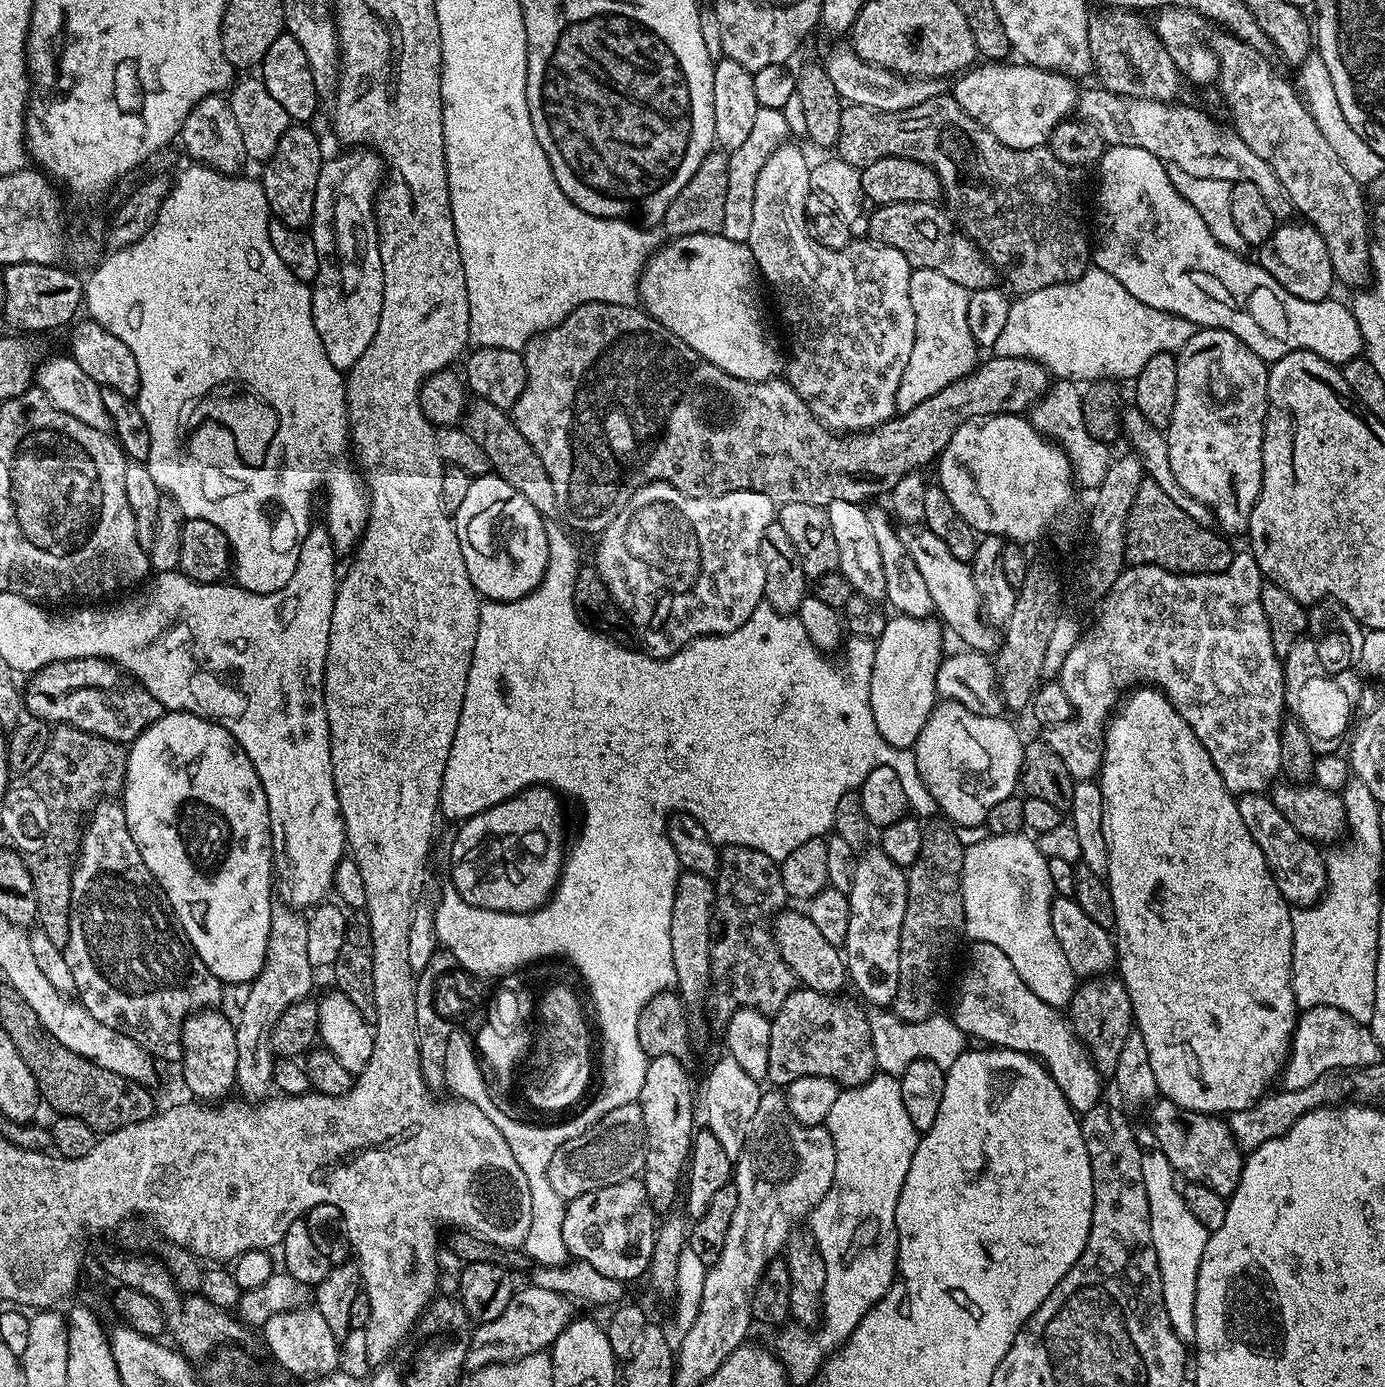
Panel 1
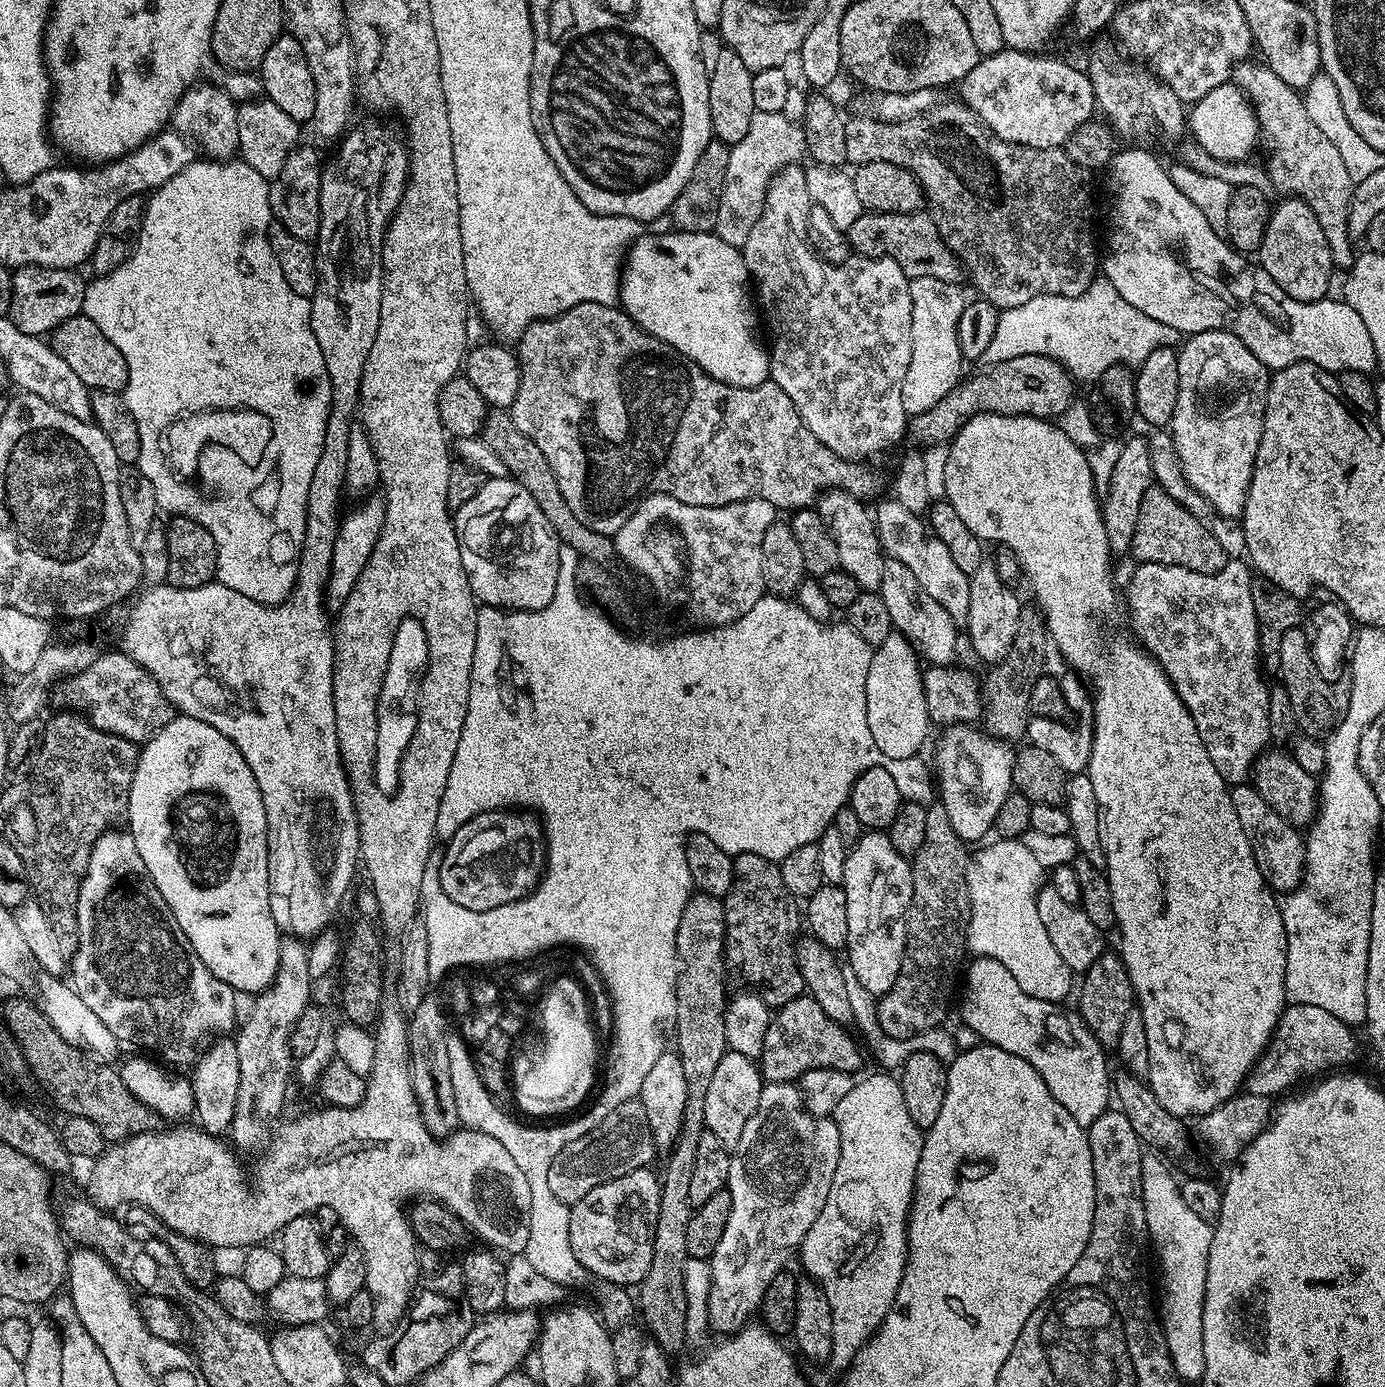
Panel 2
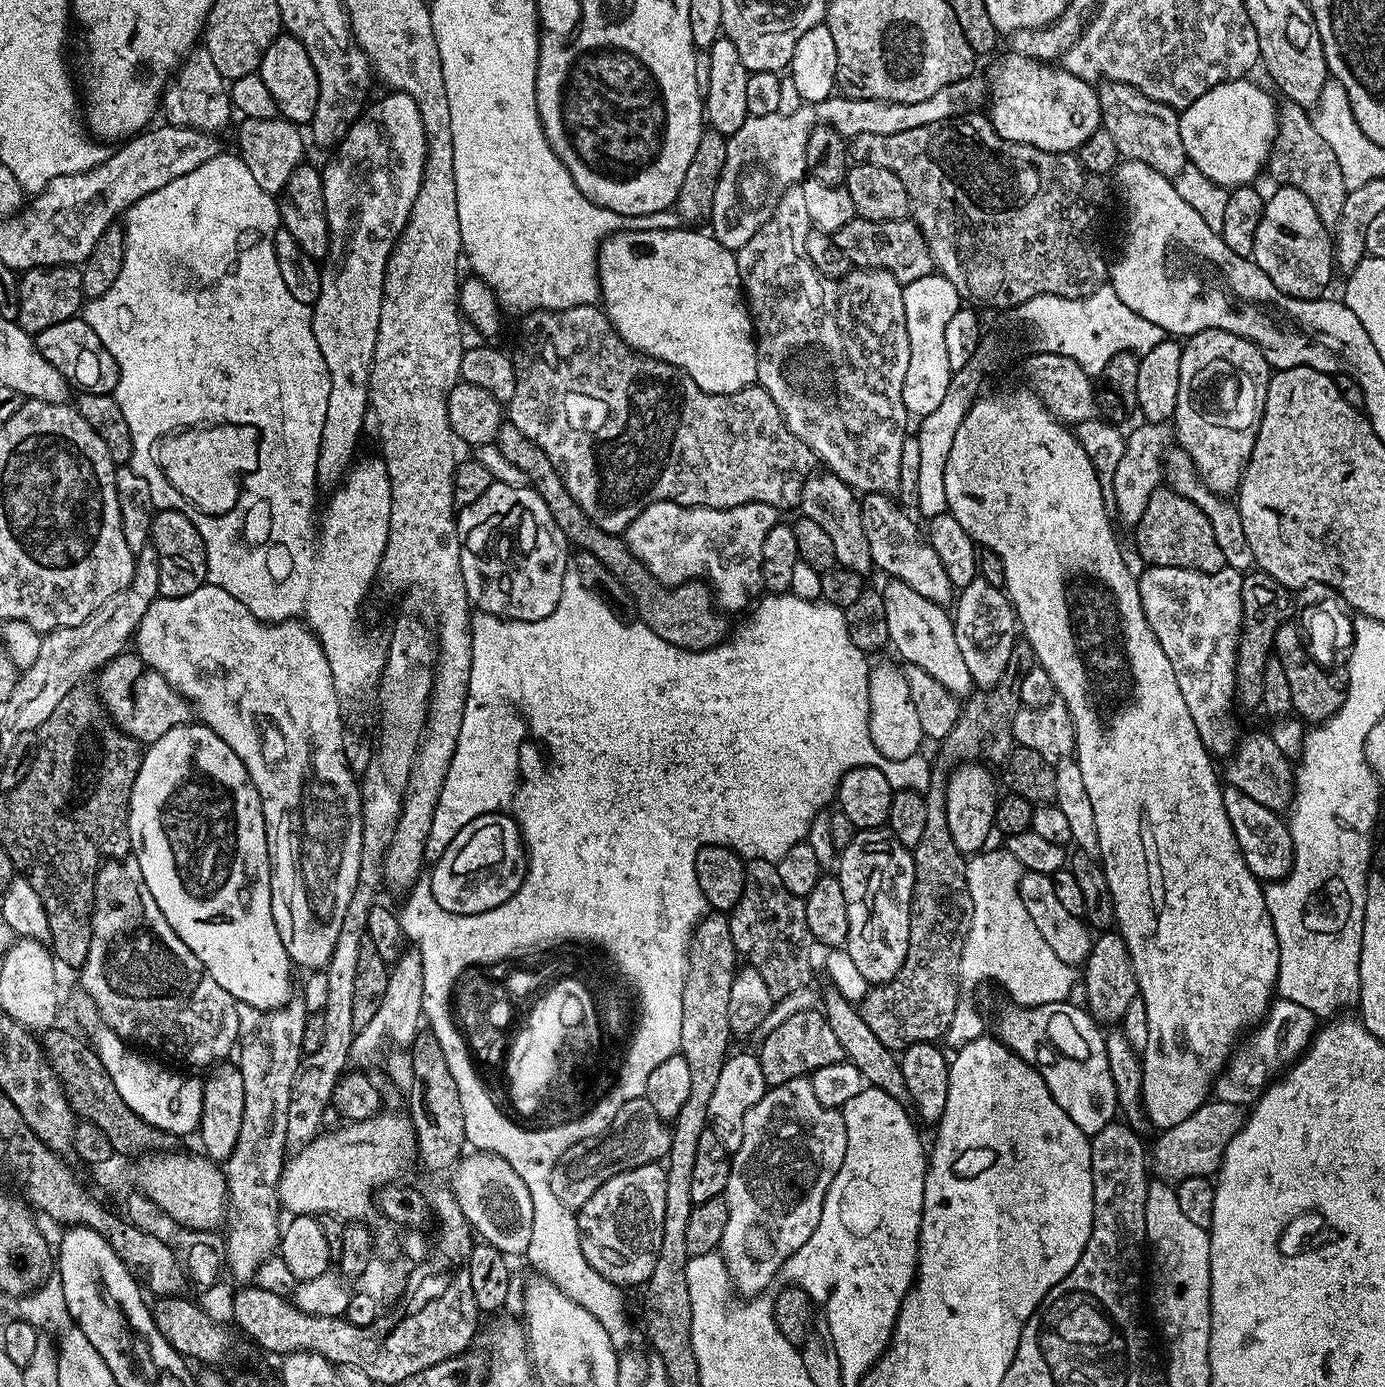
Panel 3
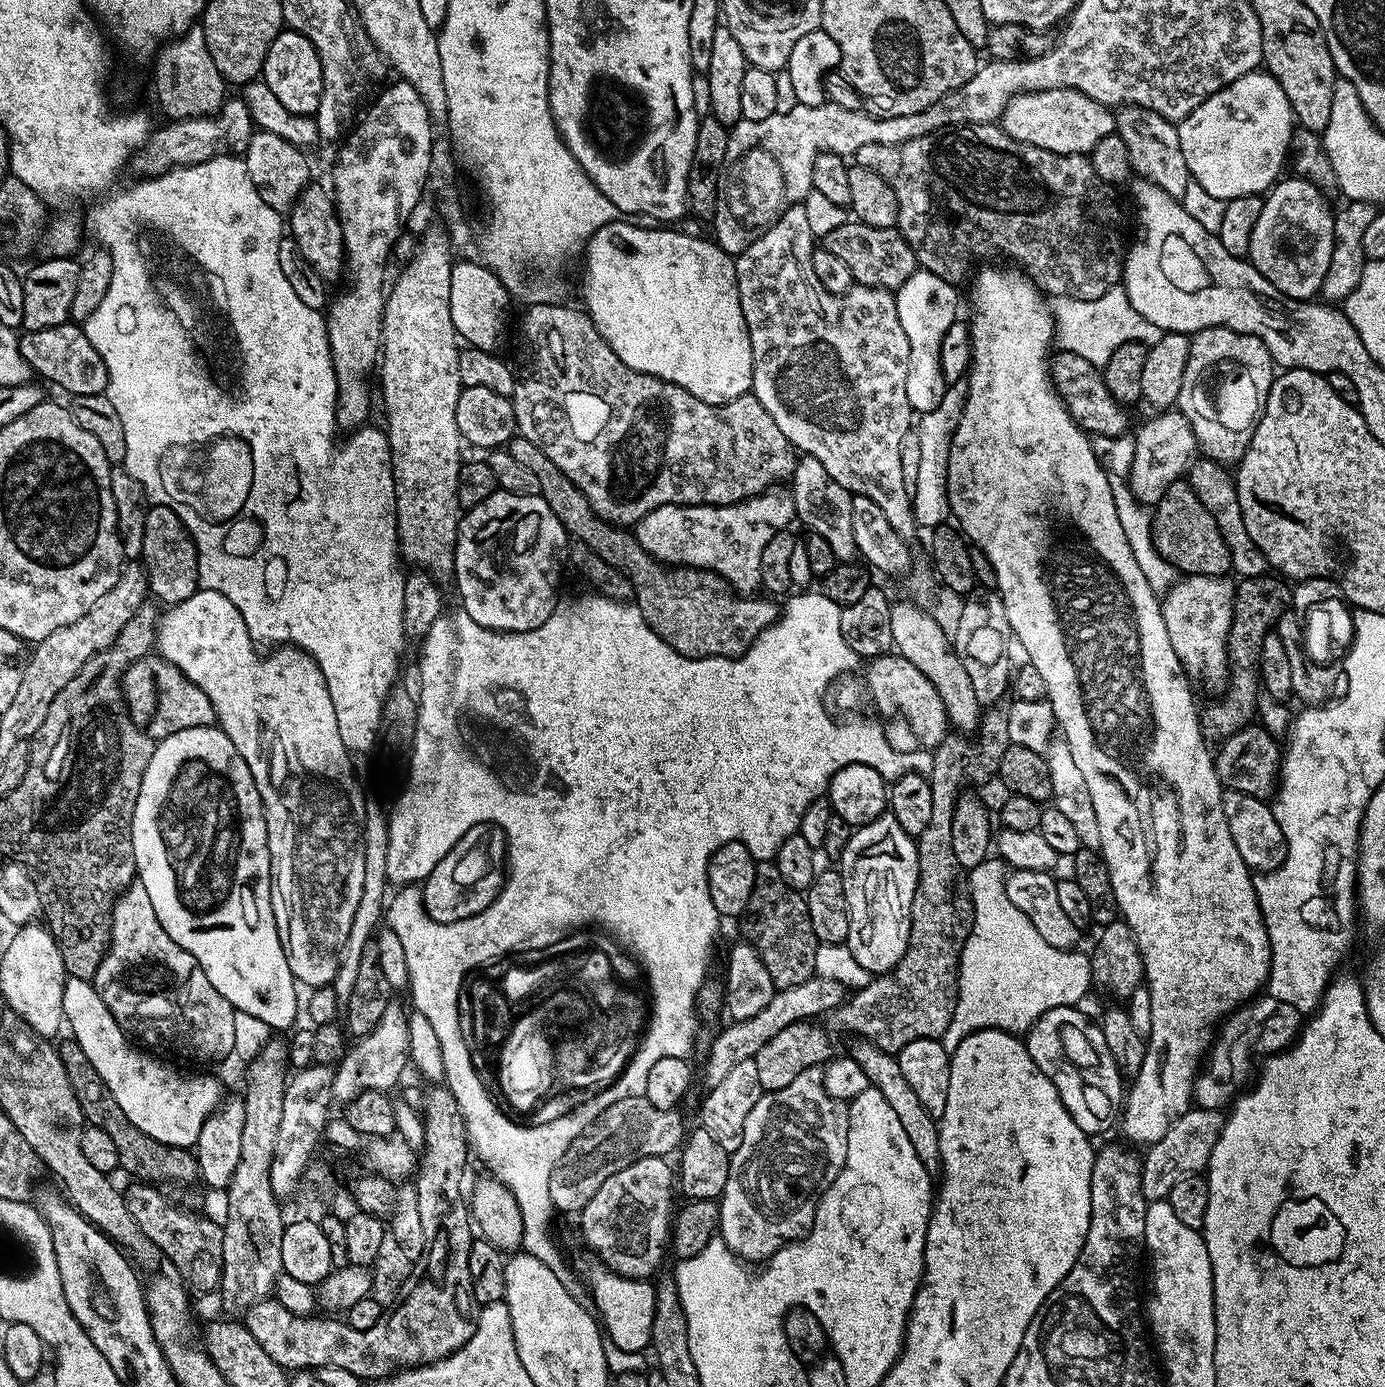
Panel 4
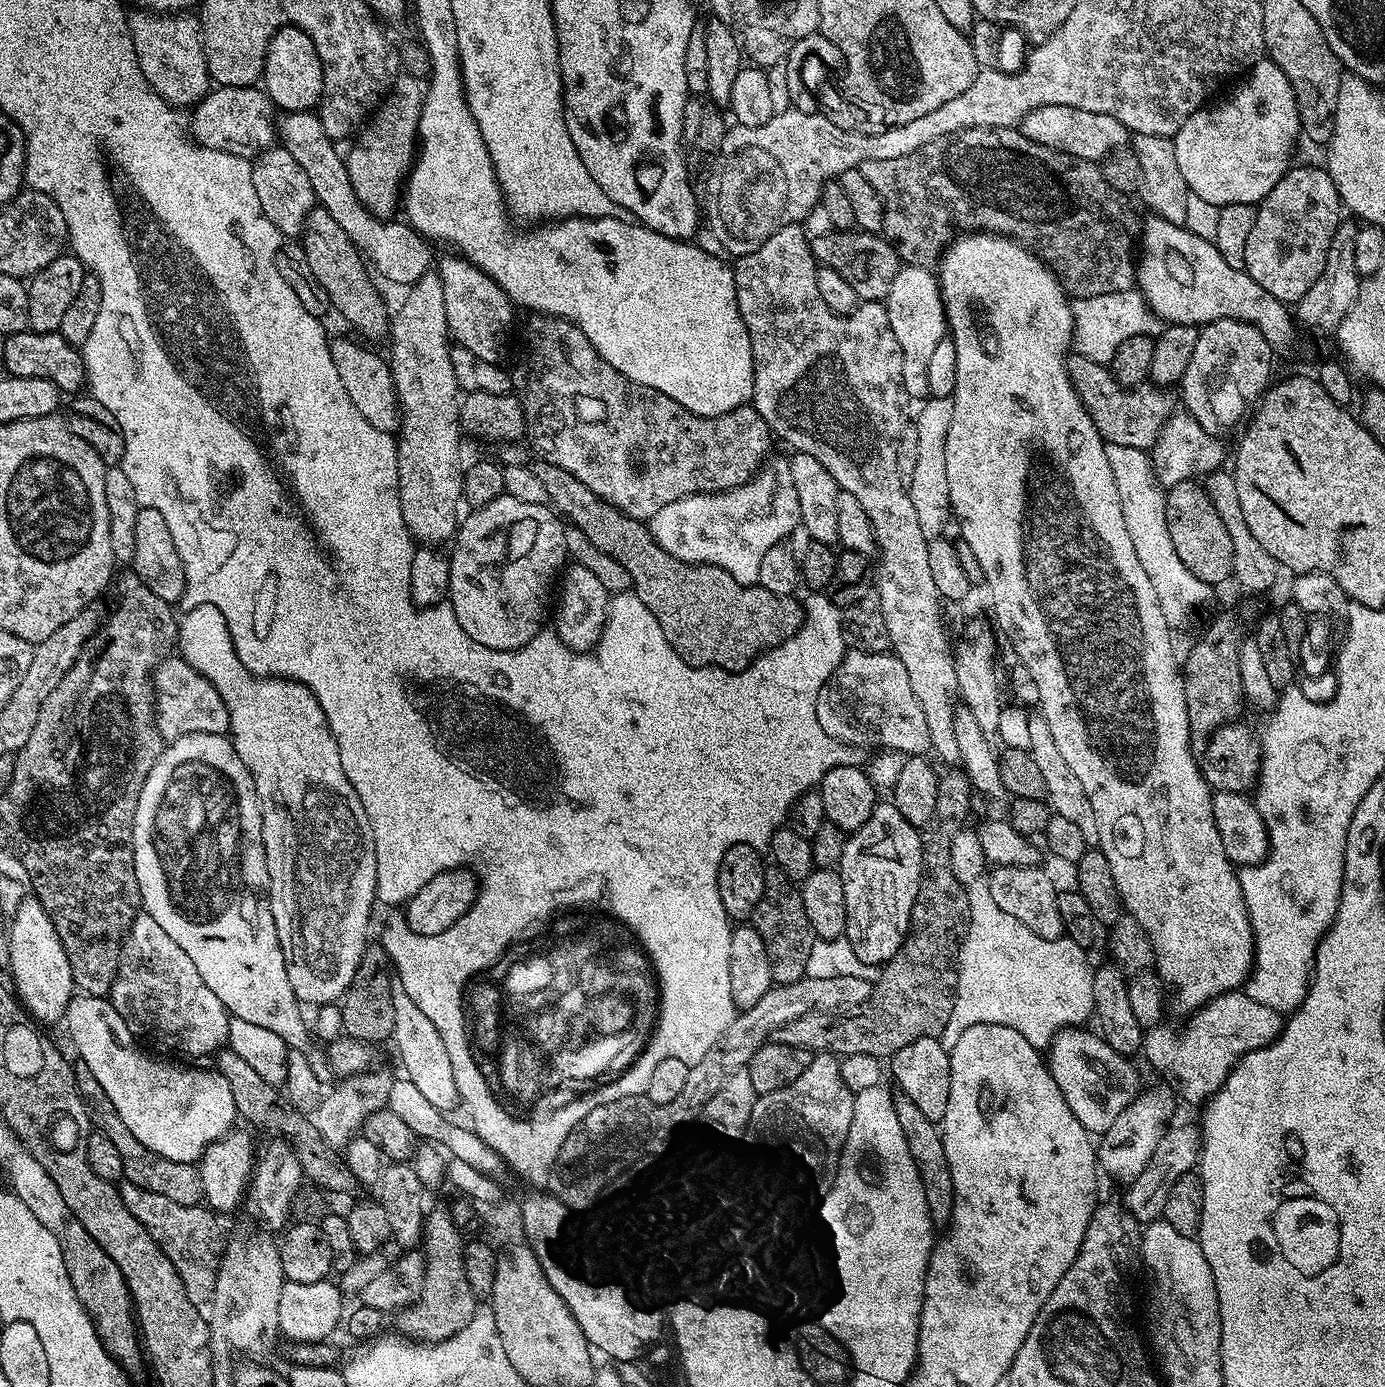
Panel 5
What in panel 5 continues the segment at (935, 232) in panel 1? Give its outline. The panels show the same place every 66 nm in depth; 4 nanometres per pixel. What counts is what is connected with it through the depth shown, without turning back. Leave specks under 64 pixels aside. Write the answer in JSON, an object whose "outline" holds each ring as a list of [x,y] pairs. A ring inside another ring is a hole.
{"outline":[[[830,231],[820,237],[811,237],[812,256],[817,265],[838,270],[850,286],[854,286],[861,301],[887,301],[888,291],[898,271],[896,249],[883,235],[870,232]]]}

